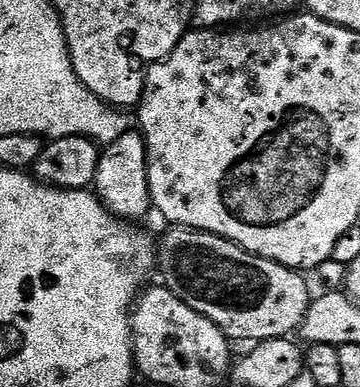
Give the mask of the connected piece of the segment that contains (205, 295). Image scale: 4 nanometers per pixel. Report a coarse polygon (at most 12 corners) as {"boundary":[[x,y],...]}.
{"boundary":[[170,227],[161,284],[231,342],[289,338],[299,270]]}

